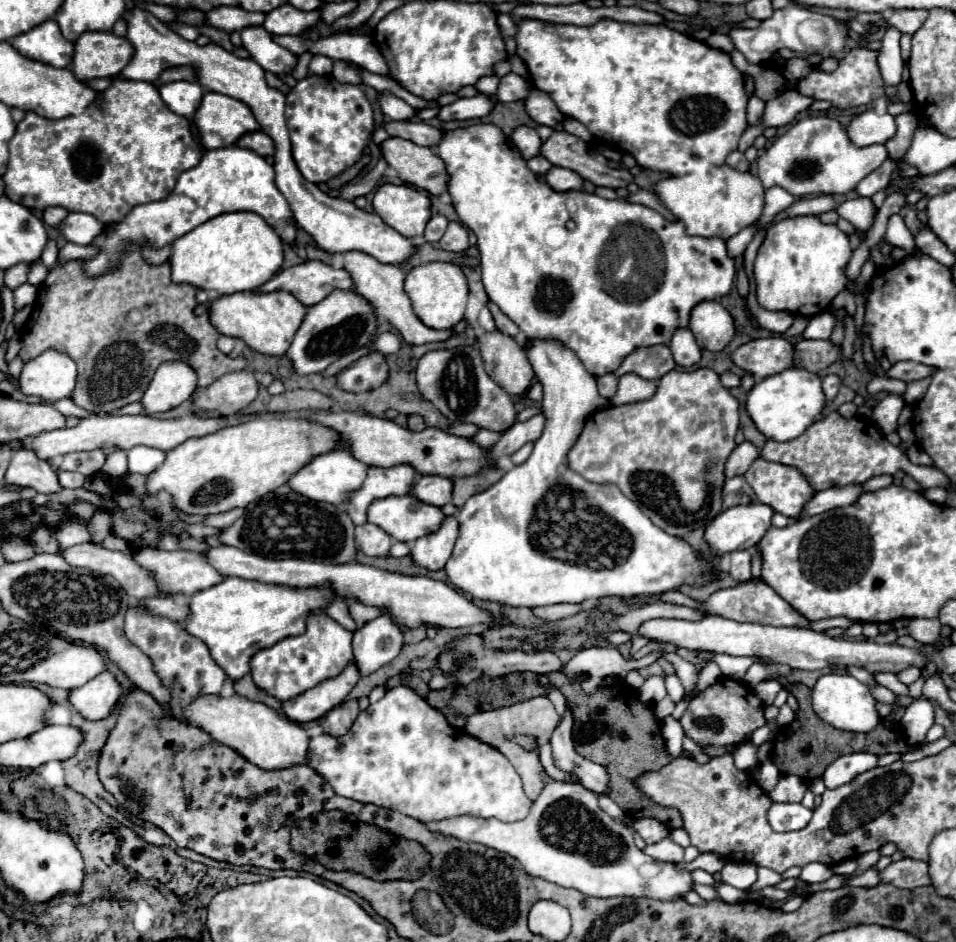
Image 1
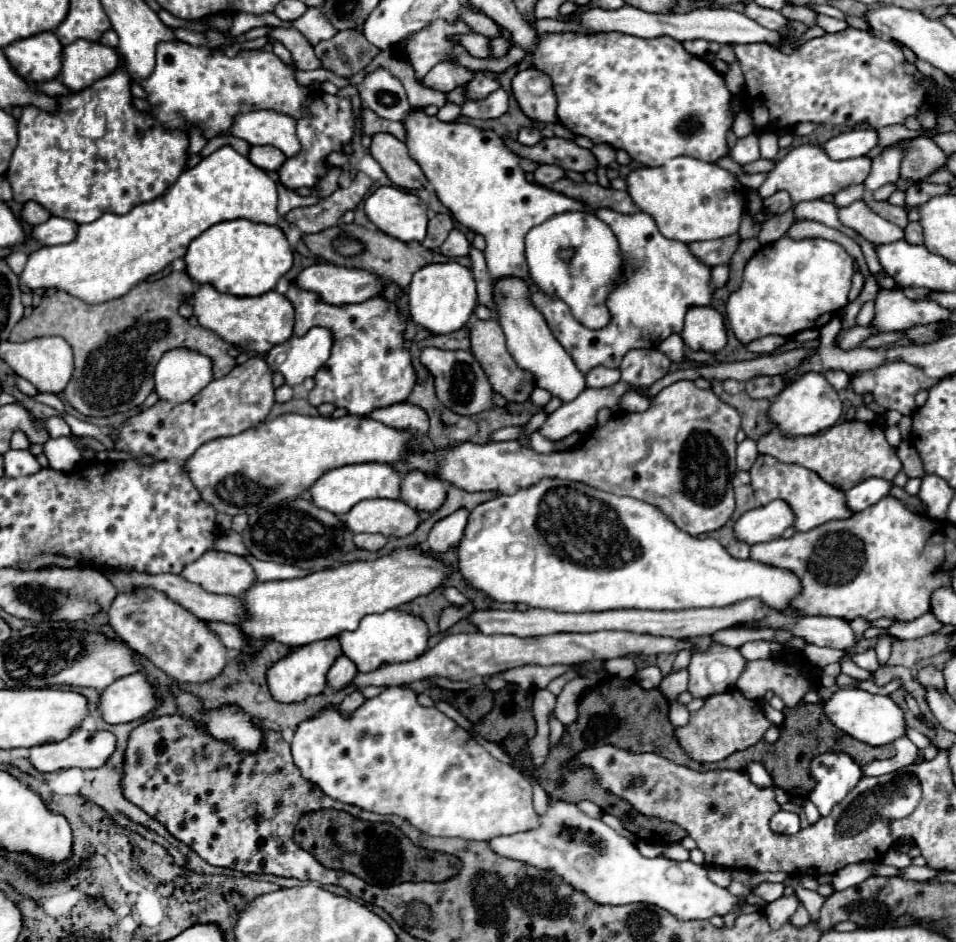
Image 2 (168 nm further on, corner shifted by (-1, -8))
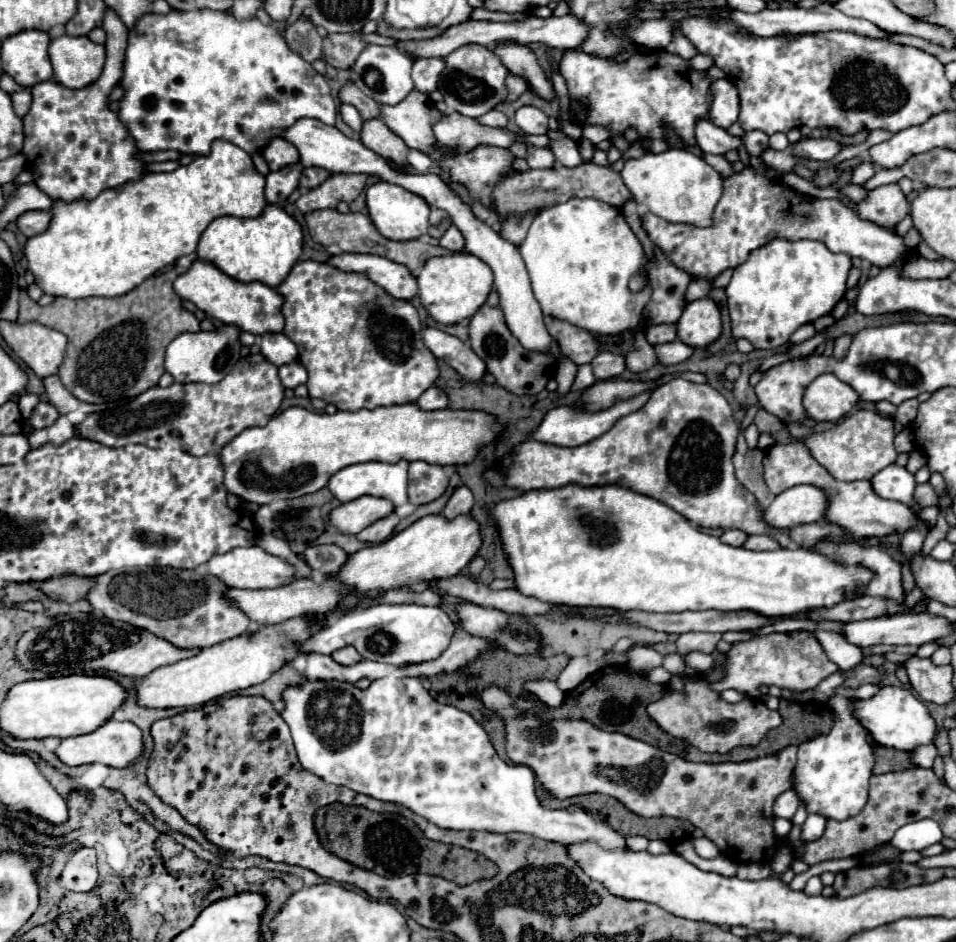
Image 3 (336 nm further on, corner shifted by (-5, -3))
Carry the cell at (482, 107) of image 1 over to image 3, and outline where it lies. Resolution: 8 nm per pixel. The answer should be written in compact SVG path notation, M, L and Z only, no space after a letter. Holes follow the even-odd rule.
M509 73L509 77L507 77L507 87L509 87L509 101L515 101L521 93L525 93L529 89L527 81L513 73Z

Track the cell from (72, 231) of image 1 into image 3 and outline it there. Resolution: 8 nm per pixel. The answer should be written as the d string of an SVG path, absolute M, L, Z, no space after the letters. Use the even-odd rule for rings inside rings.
M25 211L17 219L17 227L23 235L31 237L31 235L45 231L49 227L49 221L51 221L51 215L47 211Z

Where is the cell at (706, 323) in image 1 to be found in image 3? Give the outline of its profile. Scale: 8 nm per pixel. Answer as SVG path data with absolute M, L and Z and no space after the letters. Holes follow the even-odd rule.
M695 299L685 305L677 321L677 339L689 347L705 347L721 335L721 313L713 299Z

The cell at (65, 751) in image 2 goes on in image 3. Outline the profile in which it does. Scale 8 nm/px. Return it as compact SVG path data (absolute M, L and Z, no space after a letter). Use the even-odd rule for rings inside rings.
M107 721L105 725L101 725L97 731L87 733L87 735L79 735L79 737L67 737L57 749L55 749L57 757L65 763L65 765L83 765L83 763L105 763L111 767L129 767L135 765L143 753L145 753L145 745L143 745L143 731L129 723L129 721Z

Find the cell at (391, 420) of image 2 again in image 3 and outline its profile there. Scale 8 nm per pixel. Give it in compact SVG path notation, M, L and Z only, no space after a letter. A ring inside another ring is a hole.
M429 387L417 401L417 405L425 411L433 411L433 409L445 409L449 403L449 397L445 397L445 391L439 387Z

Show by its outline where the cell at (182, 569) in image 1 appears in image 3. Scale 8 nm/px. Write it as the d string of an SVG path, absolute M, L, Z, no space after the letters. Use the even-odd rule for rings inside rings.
M235 547L223 555L213 555L211 561L207 561L209 573L219 577L227 587L235 589L273 589L287 585L289 581L295 579L295 569L281 557L269 555L261 547Z

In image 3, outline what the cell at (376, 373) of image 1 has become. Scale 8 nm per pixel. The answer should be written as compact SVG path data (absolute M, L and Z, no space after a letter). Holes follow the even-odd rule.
M299 261L275 291L283 297L283 333L299 347L299 363L309 373L309 397L333 403L341 411L375 409L417 401L417 397L437 381L439 365L423 343L417 309L411 301L389 297L389 293L373 285L365 273L341 273L341 269L333 269L329 263Z

